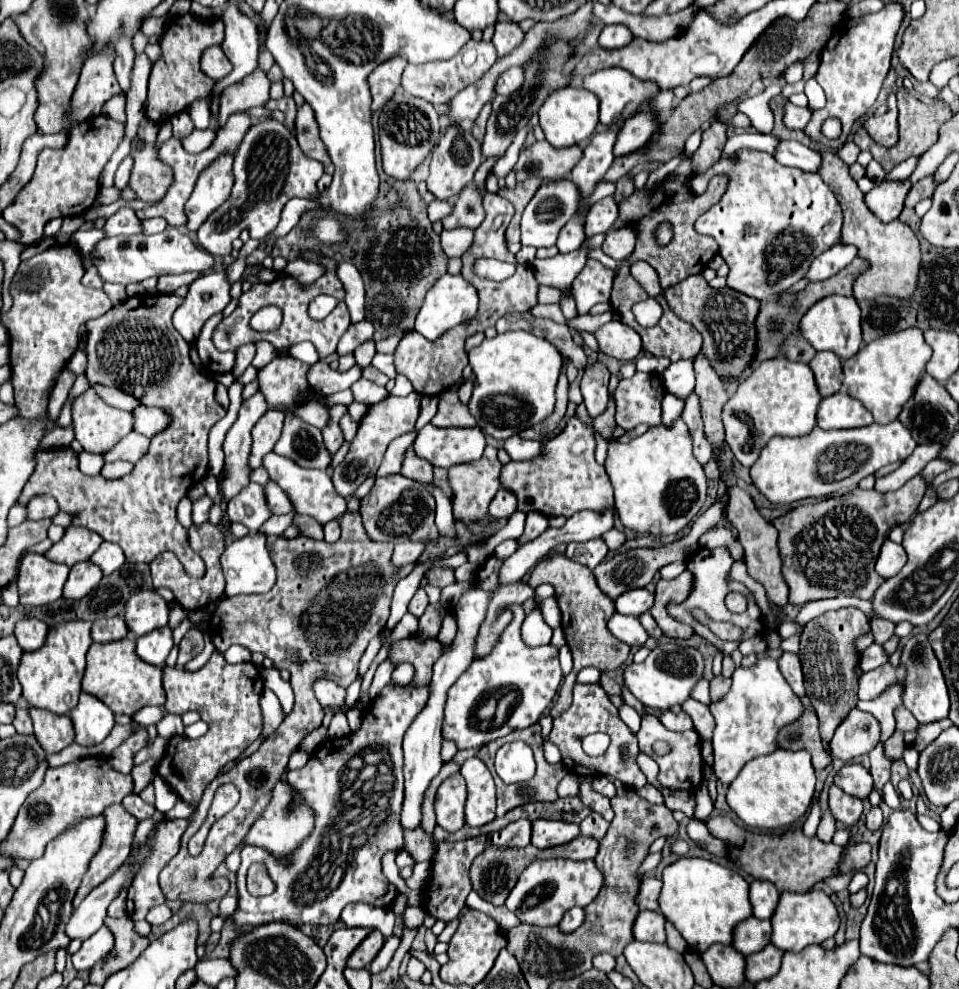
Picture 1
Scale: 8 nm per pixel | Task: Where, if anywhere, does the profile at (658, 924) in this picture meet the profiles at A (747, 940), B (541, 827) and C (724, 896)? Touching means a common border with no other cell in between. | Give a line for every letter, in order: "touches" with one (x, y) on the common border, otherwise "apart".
A: apart
B: apart
C: touches (661, 915)

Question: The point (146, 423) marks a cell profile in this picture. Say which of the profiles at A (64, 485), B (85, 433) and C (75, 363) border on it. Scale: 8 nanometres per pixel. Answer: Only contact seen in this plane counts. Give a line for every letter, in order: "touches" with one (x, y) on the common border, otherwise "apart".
A: touches (166, 411)
B: touches (133, 419)
C: apart

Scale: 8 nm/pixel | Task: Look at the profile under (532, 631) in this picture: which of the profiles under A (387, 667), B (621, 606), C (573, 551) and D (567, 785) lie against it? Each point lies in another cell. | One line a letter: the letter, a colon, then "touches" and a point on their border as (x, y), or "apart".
A: apart
B: apart
C: apart
D: apart

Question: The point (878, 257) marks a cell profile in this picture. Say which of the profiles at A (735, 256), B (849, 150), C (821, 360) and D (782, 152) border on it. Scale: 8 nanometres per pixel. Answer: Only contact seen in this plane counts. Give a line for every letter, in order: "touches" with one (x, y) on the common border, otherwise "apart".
A: touches (836, 201)
B: touches (841, 159)
C: apart
D: touches (820, 161)

